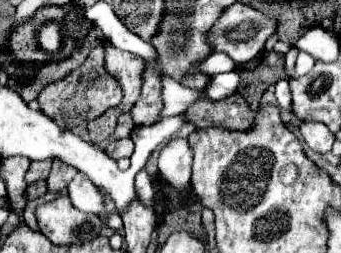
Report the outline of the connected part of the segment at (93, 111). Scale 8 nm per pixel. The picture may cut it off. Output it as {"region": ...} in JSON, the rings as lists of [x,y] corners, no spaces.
{"region":[[[94,47],[86,61],[74,69],[70,75],[46,85],[38,95],[42,111],[54,119],[62,129],[70,129],[72,133],[80,135],[82,139],[88,139],[86,125],[88,121],[100,117],[106,109],[118,105],[122,101],[122,89],[116,79],[110,77],[110,73],[104,69],[104,47]]]}

